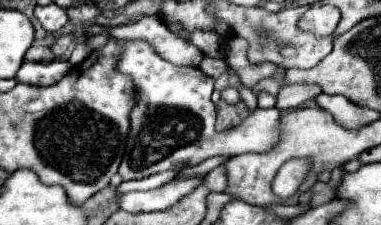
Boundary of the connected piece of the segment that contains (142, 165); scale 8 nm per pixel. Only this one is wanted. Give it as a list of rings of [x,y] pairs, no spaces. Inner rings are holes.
[[[125,41],[125,53],[119,61],[119,71],[133,77],[139,101],[131,113],[131,131],[127,151],[119,165],[123,181],[145,179],[161,171],[179,171],[199,165],[215,155],[239,155],[251,151],[269,151],[277,143],[279,109],[255,109],[239,129],[215,131],[215,105],[211,103],[213,79],[203,77],[197,67],[179,67],[161,59],[143,41]]]

